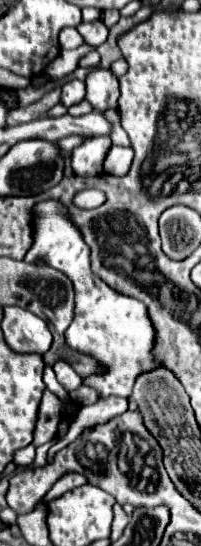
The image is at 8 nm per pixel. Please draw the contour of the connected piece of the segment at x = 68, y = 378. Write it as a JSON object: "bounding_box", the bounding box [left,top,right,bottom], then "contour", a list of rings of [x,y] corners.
{"bounding_box":[54,360,82,392],"contour":[[[58,360],[58,362],[54,364],[54,372],[56,372],[56,378],[58,378],[58,382],[64,386],[66,392],[74,392],[74,390],[80,388],[82,378],[80,378],[72,368],[70,368],[68,362]]]}

